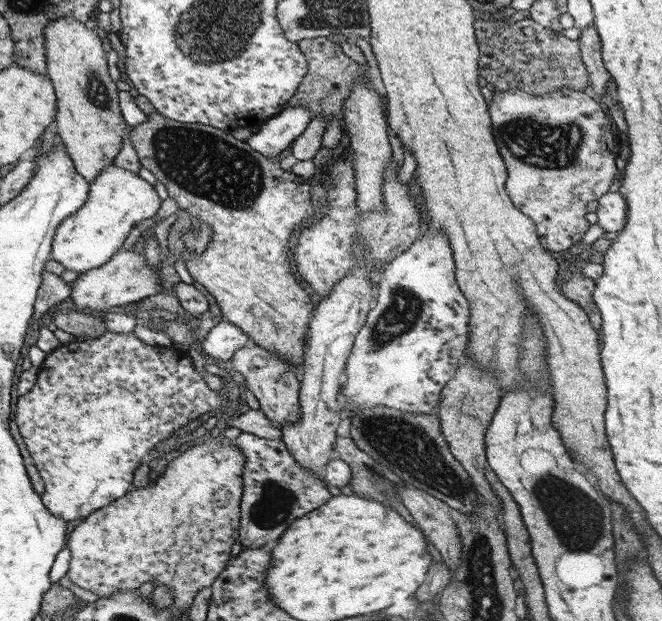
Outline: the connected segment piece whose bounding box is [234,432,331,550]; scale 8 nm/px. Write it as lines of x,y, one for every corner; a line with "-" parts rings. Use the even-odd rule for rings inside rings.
242,432
234,441
236,445
240,445
241,452
245,455
238,538
243,550
260,548
264,544
272,545
282,536
287,525
328,502
331,495
322,476
318,477
316,473
300,465
281,438
272,440

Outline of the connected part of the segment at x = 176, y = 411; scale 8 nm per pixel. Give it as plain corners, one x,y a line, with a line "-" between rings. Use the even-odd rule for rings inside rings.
108,332
98,339
88,339
85,342
79,342
78,340
77,342
63,344
58,349
48,353
47,358
40,367
36,385
30,392
18,398
14,420
27,446
28,453
31,455
33,464
44,481
45,491
44,494
41,494
44,506
50,514
56,515
56,518
64,518
64,522
67,523
74,522
74,520
84,520
94,510
108,506
111,502
124,496
133,486
134,472
138,470
138,466
142,462
148,459
150,450
158,442
169,438
176,429
188,425
190,421
196,420
202,414
208,414
214,409
225,410
228,407
227,394
228,392
225,390
222,390
222,392
210,390
208,384
204,382
202,376
194,367
194,363
188,353
184,353
172,346
149,346
146,343
142,343
133,332
129,334

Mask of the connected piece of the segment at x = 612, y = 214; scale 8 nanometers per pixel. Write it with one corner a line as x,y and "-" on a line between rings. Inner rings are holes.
608,191
598,198
598,207
595,211
598,216
598,225
606,229
606,232
619,232
626,224
626,199
620,191

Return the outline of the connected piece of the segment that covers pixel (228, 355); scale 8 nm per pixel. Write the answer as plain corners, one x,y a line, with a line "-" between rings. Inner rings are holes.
223,320
206,334
203,342
200,342
202,355
210,362
228,364
228,360
233,358
235,351
247,343
248,339
249,337
242,334
240,328
233,326
227,320

